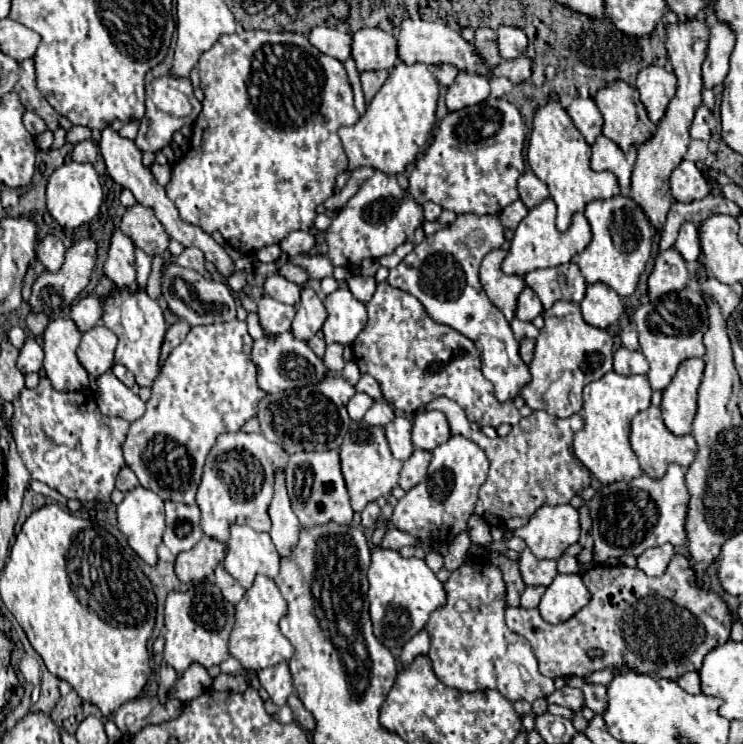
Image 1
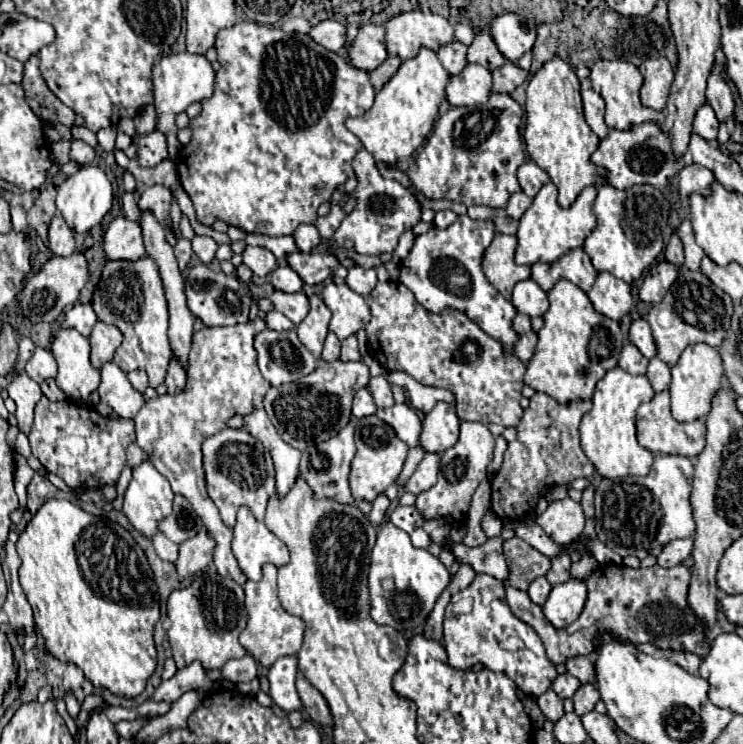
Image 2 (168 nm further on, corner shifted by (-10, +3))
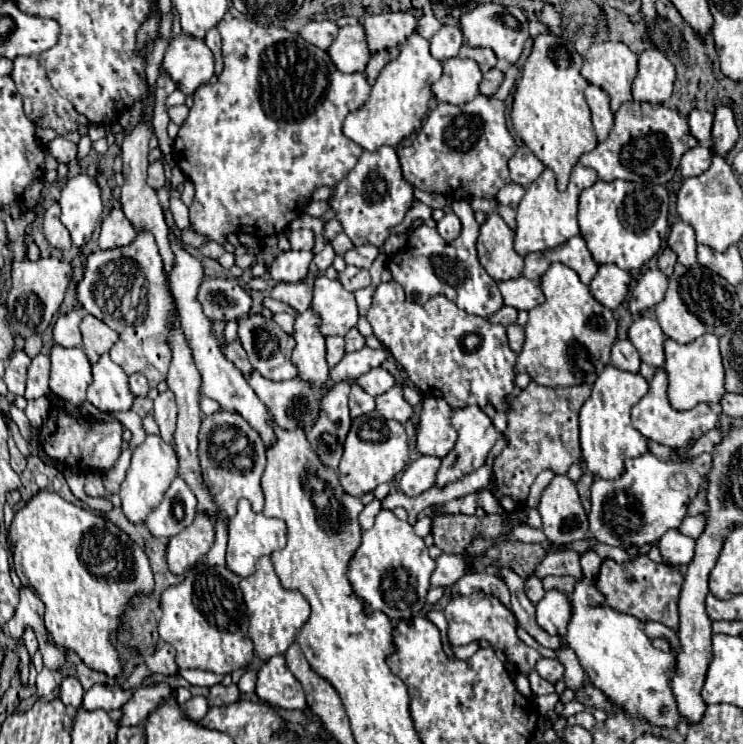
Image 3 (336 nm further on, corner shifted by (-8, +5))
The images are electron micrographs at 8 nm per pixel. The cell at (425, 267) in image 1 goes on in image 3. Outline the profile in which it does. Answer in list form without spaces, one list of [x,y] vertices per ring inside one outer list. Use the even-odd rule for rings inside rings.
[[[455,201],[455,215],[461,219],[463,225],[463,231],[455,241],[445,241],[435,229],[421,225],[409,235],[403,251],[389,257],[387,269],[391,271],[393,279],[401,283],[401,287],[405,289],[405,297],[411,303],[427,303],[433,295],[445,295],[463,311],[479,317],[489,317],[503,305],[503,299],[497,283],[493,281],[493,277],[489,277],[489,273],[477,259],[475,241],[479,237],[479,223],[473,217],[471,201]]]

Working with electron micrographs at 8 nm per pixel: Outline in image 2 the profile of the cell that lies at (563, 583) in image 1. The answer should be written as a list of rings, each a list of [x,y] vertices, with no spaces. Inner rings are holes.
[[[569,579],[553,587],[551,595],[547,597],[543,605],[543,613],[551,621],[551,625],[555,625],[557,629],[567,627],[581,615],[585,601],[587,601],[585,581]]]

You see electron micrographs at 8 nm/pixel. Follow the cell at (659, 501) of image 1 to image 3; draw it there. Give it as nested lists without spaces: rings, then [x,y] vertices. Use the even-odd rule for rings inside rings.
[[[645,453],[635,459],[625,459],[625,469],[619,479],[605,481],[595,477],[591,487],[589,531],[599,543],[627,549],[631,545],[655,543],[669,529],[677,529],[685,519],[689,501],[697,495],[701,479],[709,471],[709,453],[703,453],[689,463],[659,461]]]

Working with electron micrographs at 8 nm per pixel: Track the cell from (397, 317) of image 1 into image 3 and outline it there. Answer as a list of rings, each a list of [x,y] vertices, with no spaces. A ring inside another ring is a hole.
[[[395,281],[375,287],[367,319],[377,339],[391,351],[409,381],[425,397],[441,397],[453,409],[473,403],[479,407],[491,403],[497,411],[509,409],[501,399],[509,399],[513,393],[517,355],[507,343],[505,327],[461,311],[443,295],[433,297],[425,305],[409,303],[403,297],[403,287]]]

